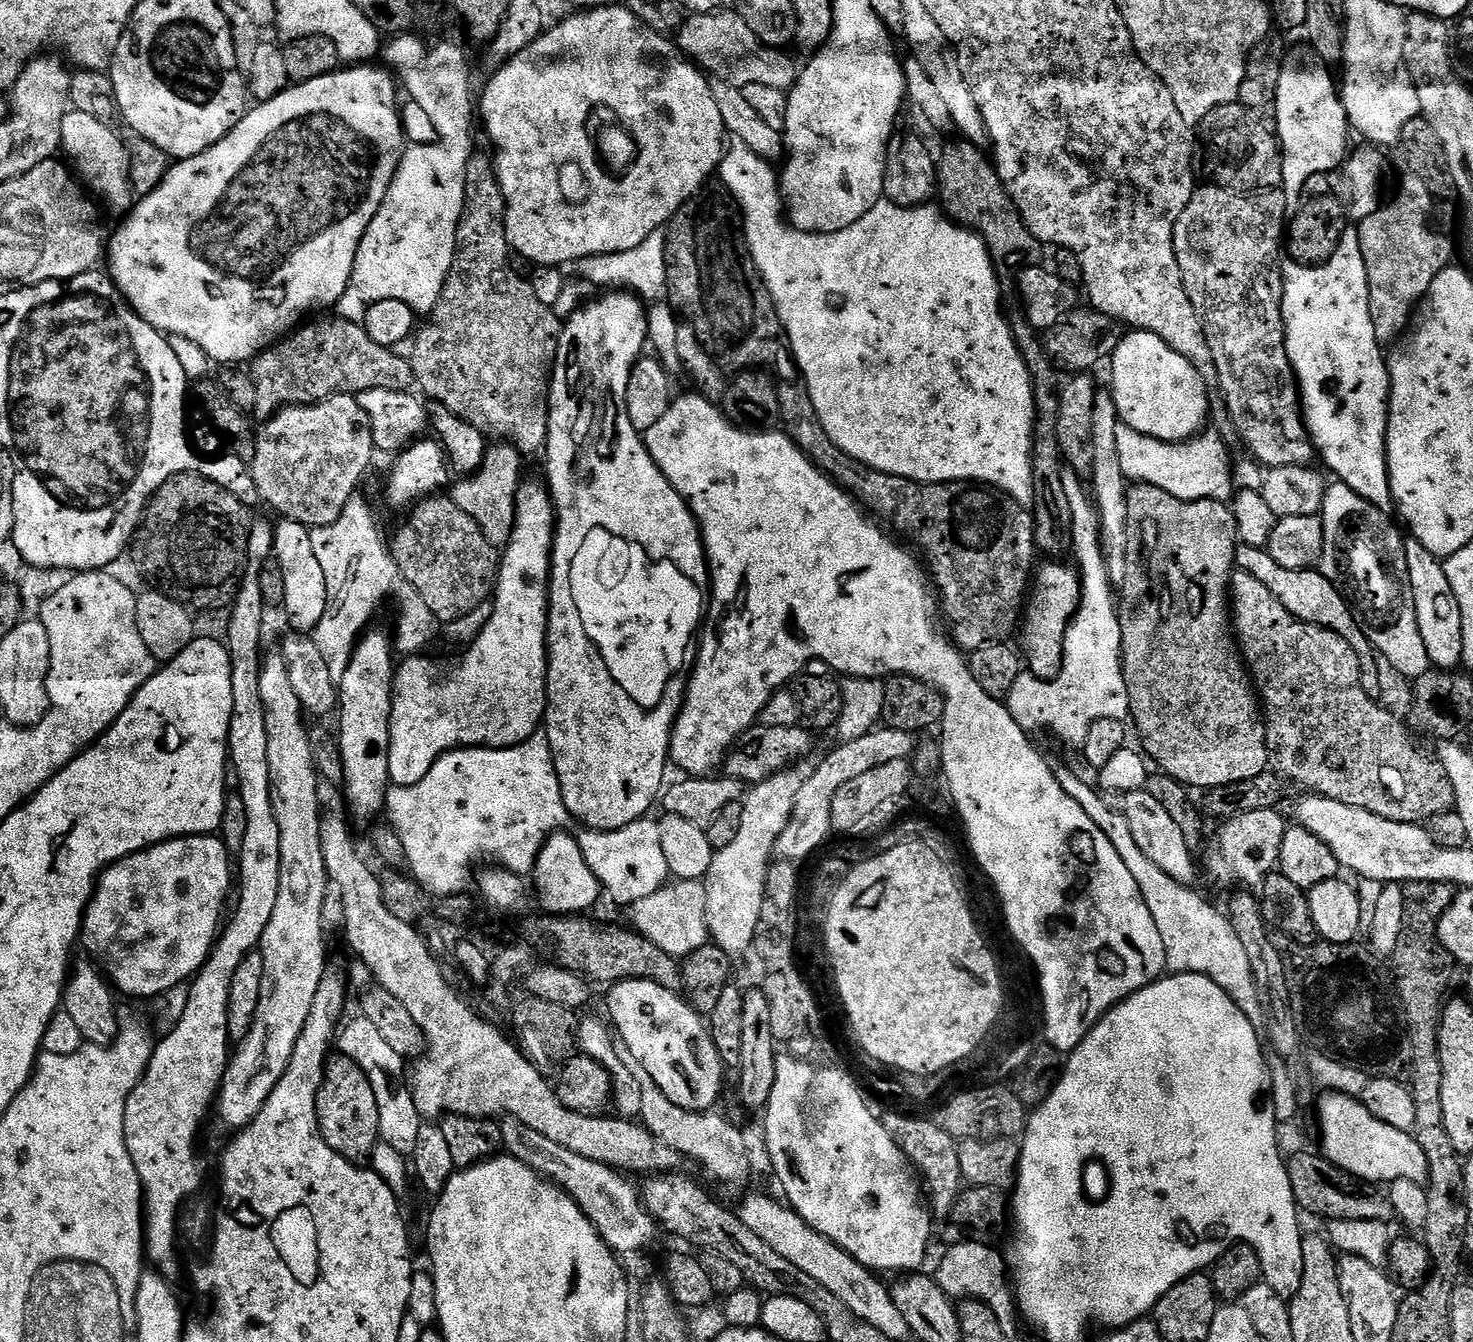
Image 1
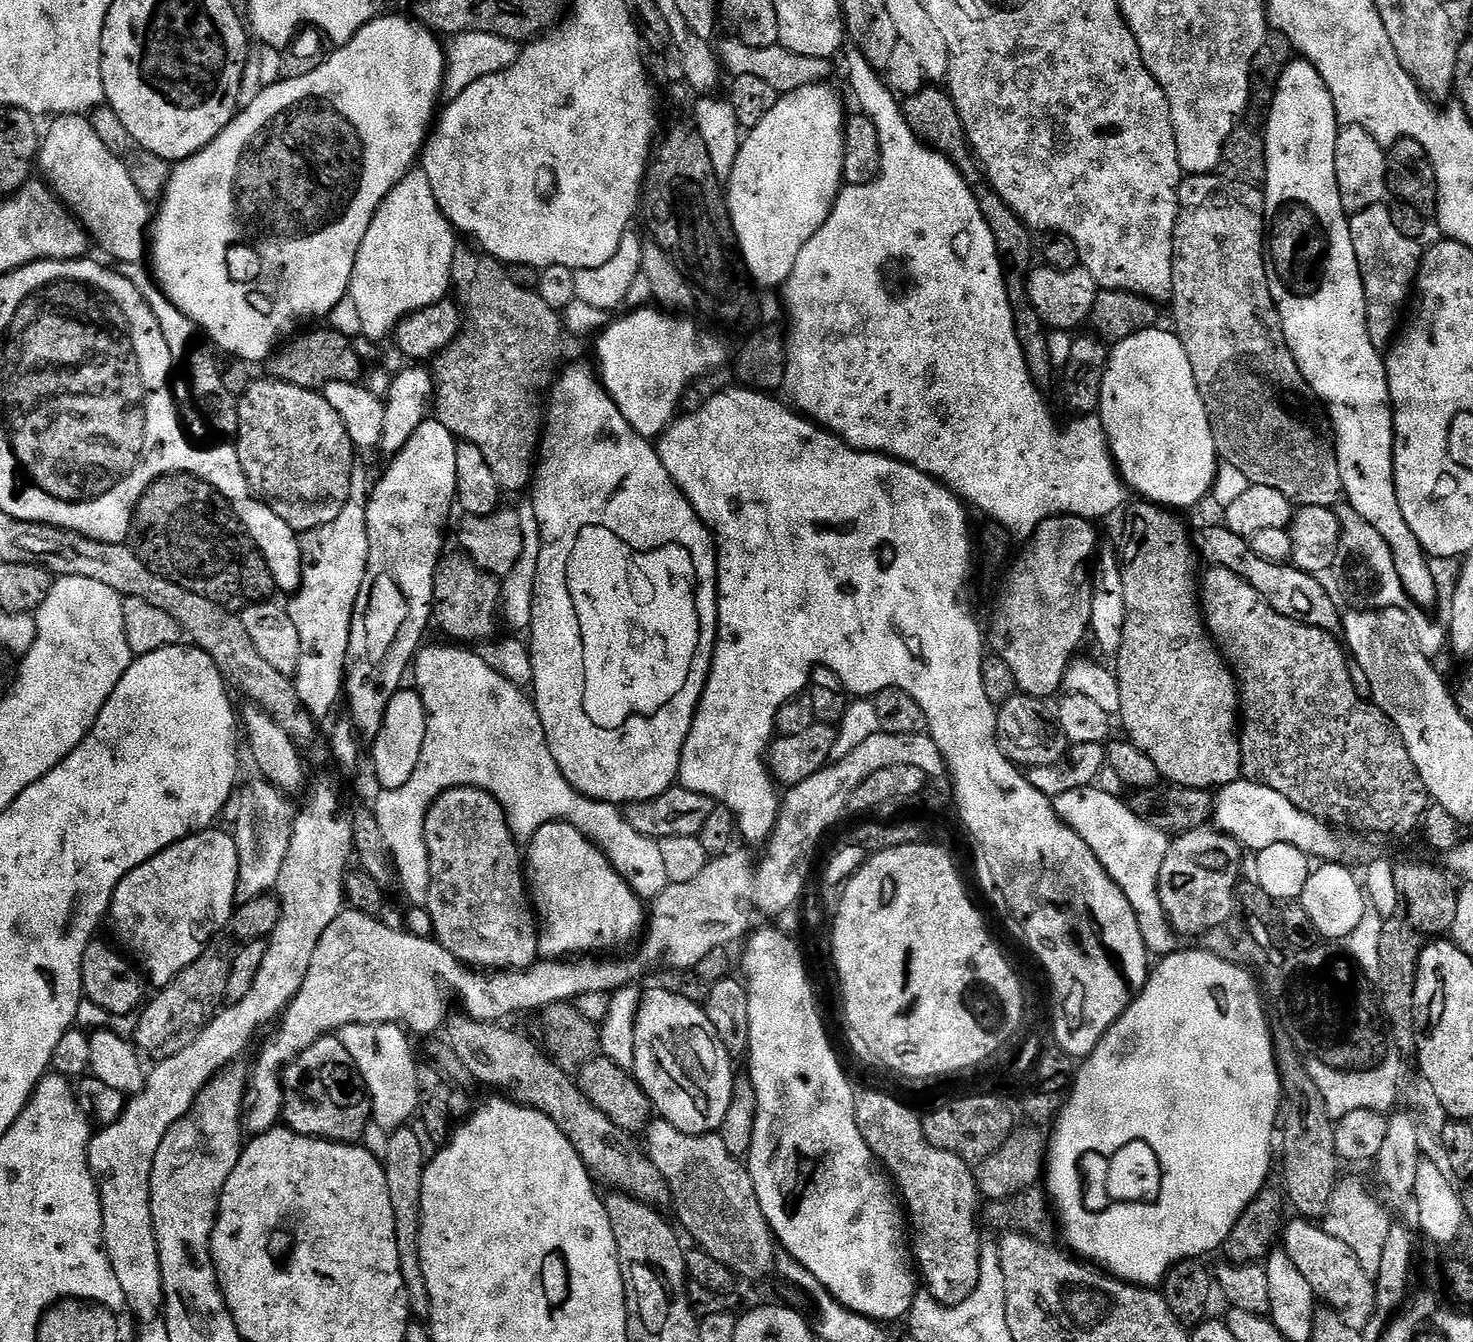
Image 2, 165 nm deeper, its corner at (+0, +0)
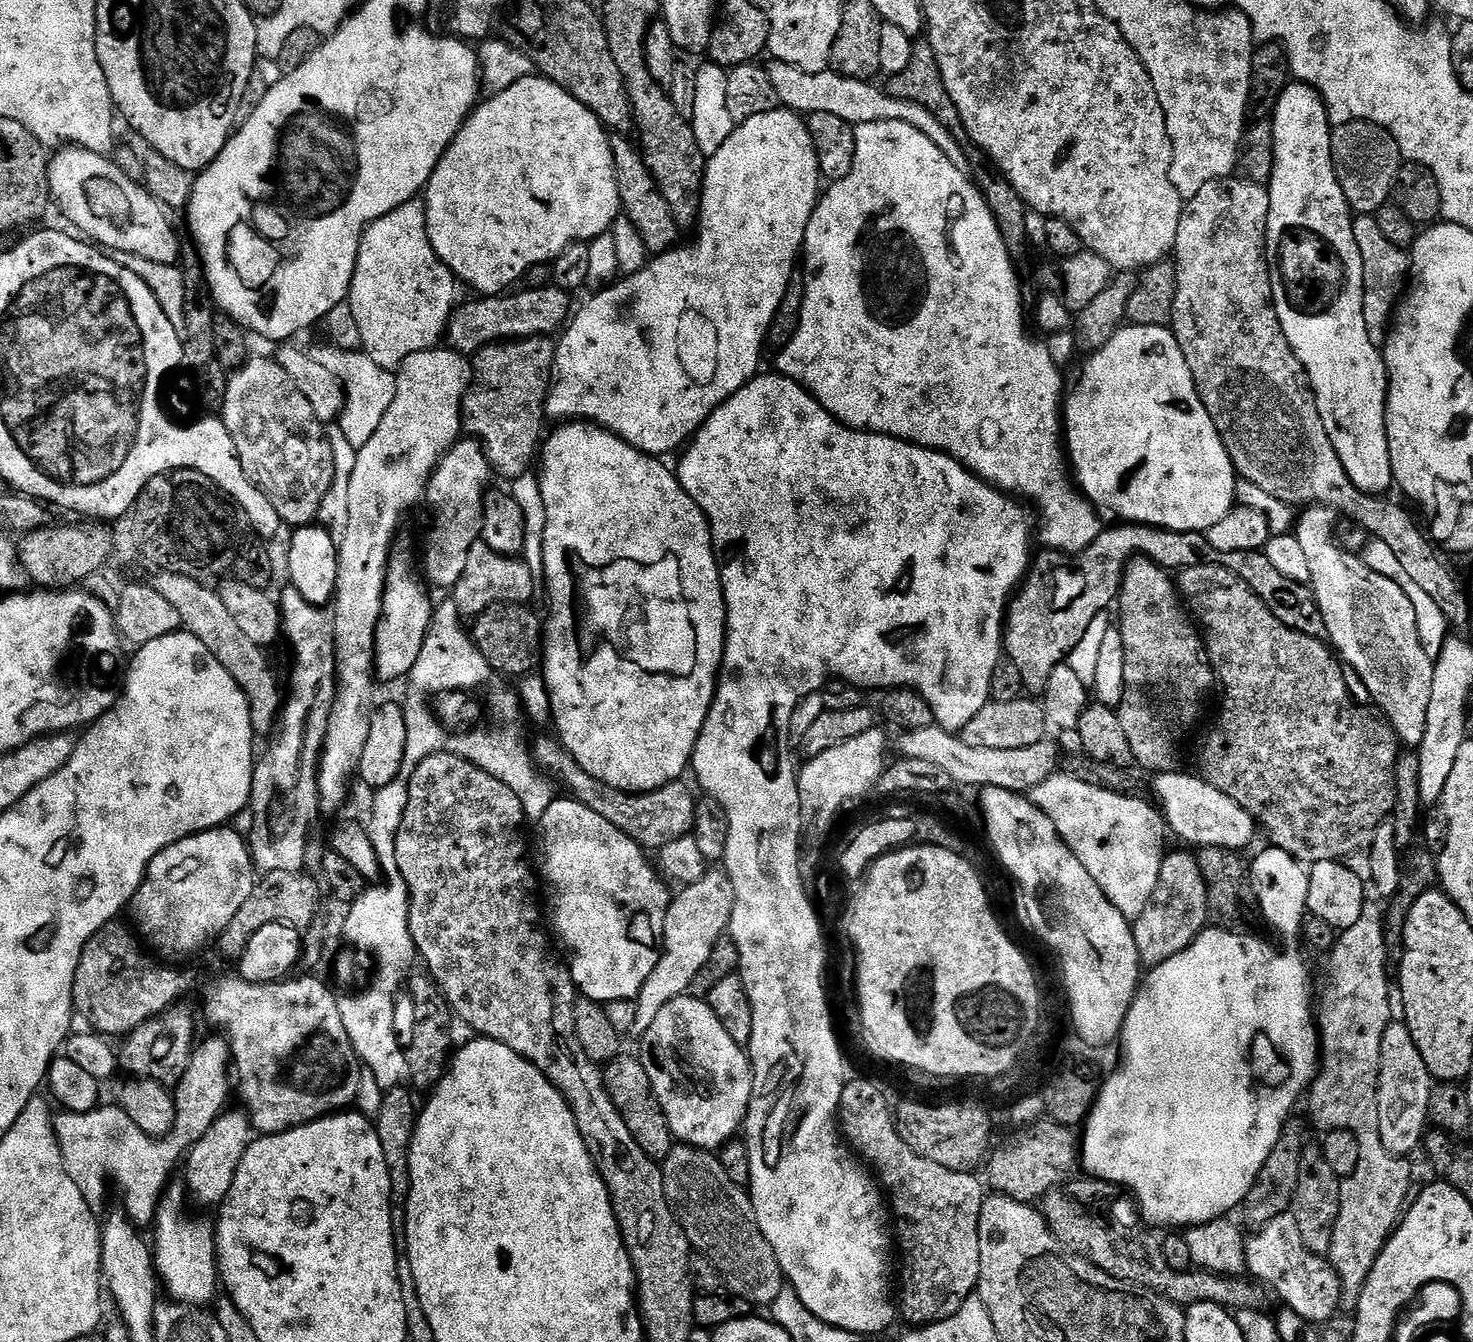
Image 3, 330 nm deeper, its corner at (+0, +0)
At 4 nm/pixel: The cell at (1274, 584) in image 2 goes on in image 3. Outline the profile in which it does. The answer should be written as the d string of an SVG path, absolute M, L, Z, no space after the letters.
M1116 522L1113 525L1113 528L1112 525L1105 527L1098 538L1086 546L1086 550L1075 553L1076 577L1072 580L1072 592L1076 596L1068 596L1069 553L1040 550L1031 561L1028 575L1009 600L1002 648L1007 659L1018 666L1018 674L1022 674L1022 682L1029 693L1042 694L1046 690L1052 671L1065 663L1068 655L1083 642L1084 635L1091 630L1100 612L1117 603L1124 571L1133 556L1145 556L1165 570L1218 564L1242 578L1242 582L1262 598L1278 622L1315 640L1328 640L1326 622L1311 587L1278 574L1263 551L1222 554L1209 546L1208 537L1203 532L1175 532L1169 528L1156 528L1153 524Z

